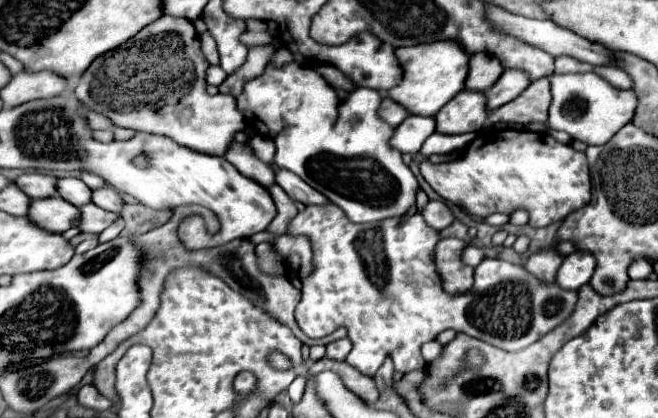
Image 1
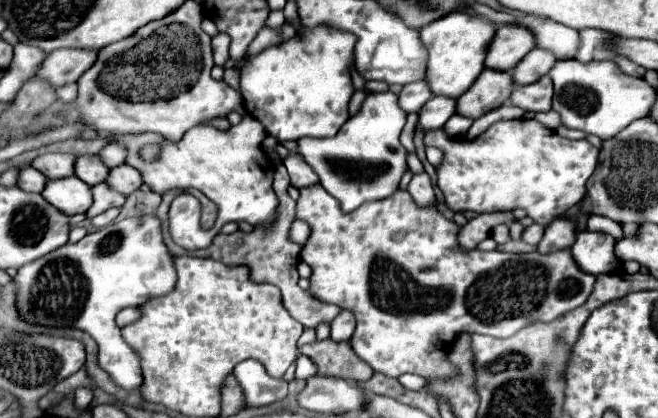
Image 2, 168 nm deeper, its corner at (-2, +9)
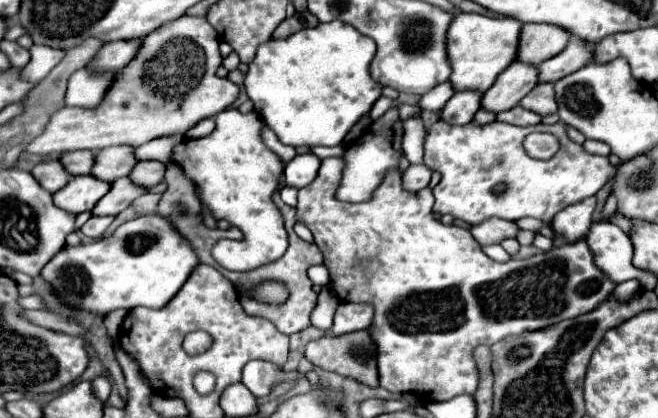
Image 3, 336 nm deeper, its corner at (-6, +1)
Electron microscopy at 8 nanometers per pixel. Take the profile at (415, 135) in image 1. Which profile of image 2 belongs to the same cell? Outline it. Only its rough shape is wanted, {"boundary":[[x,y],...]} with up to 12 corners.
{"boundary":[[434,96],[420,110],[422,130],[442,128],[456,114],[456,98]]}

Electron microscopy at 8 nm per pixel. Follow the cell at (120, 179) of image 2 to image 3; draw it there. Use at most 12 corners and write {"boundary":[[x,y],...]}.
{"boundary":[[156,160],[138,162],[128,178],[142,188],[164,180],[166,166]]}

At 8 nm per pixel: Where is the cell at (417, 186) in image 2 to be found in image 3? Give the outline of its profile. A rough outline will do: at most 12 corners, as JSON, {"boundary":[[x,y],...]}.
{"boundary":[[408,166],[402,174],[404,190],[418,192],[430,184],[432,170]]}

